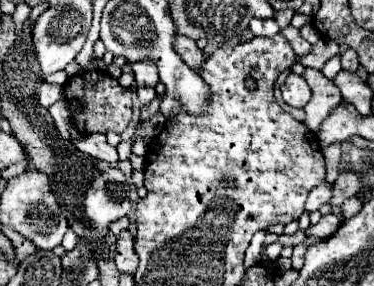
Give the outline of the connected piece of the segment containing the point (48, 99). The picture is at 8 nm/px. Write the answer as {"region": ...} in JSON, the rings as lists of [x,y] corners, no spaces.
{"region":[[[43,84],[41,94],[39,94],[39,104],[43,108],[49,108],[57,100],[63,98],[63,86],[53,86],[53,84]]]}

